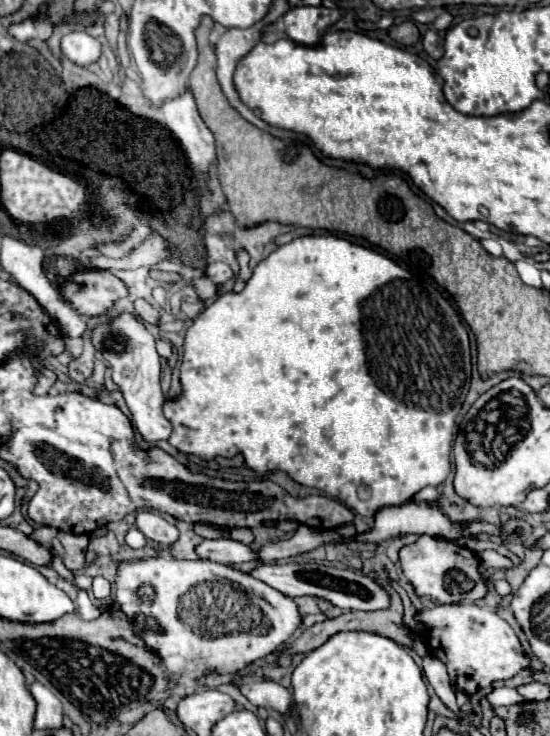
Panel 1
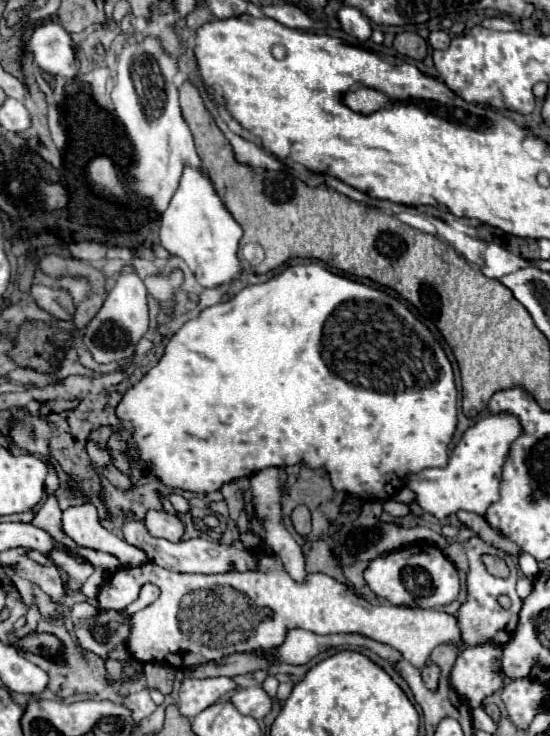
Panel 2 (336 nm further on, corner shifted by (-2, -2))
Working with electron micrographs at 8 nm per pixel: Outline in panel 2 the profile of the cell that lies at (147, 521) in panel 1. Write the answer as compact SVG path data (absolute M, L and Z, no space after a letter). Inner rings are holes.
M148 511L144 523L152 537L164 537L168 541L180 541L184 533L182 521L166 511Z

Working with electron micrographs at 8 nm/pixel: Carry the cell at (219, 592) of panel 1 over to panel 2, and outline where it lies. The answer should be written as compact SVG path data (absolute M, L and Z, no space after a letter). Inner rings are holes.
M258 553L258 571L228 571L216 575L174 573L154 565L152 561L140 567L120 567L102 585L98 603L102 609L122 611L126 601L138 599L140 587L146 583L156 585L160 589L160 597L130 621L132 635L128 651L140 663L164 663L184 669L196 663L222 659L230 653L276 649L290 627L300 627L318 635L360 633L378 643L386 643L398 649L412 665L420 663L418 671L430 691L436 691L438 687L440 667L430 663L428 655L440 643L453 642L459 652L449 677L450 685L468 699L472 709L480 707L484 697L490 697L502 687L502 673L496 667L502 647L494 643L476 647L462 645L454 615L434 609L372 605L352 593L346 585L322 573L308 573L304 583L296 583L284 571L276 555Z

